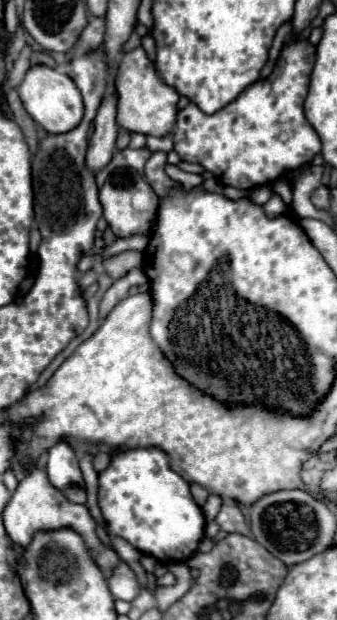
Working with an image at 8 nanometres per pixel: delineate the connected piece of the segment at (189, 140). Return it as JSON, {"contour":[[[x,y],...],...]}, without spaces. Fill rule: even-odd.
{"contour":[[[294,39],[286,43],[272,75],[266,81],[256,81],[254,85],[244,89],[238,99],[228,103],[214,115],[206,115],[194,103],[188,103],[188,107],[178,113],[174,125],[174,151],[180,155],[180,159],[202,165],[224,187],[238,187],[242,191],[274,183],[284,173],[310,165],[314,155],[320,153],[320,139],[314,133],[312,125],[306,121],[302,109],[302,101],[306,99],[306,89],[312,73],[312,51],[314,47],[306,39]]]}

